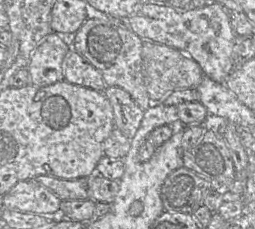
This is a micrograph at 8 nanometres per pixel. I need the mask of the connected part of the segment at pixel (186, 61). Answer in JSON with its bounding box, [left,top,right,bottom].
[143,40,204,103]

